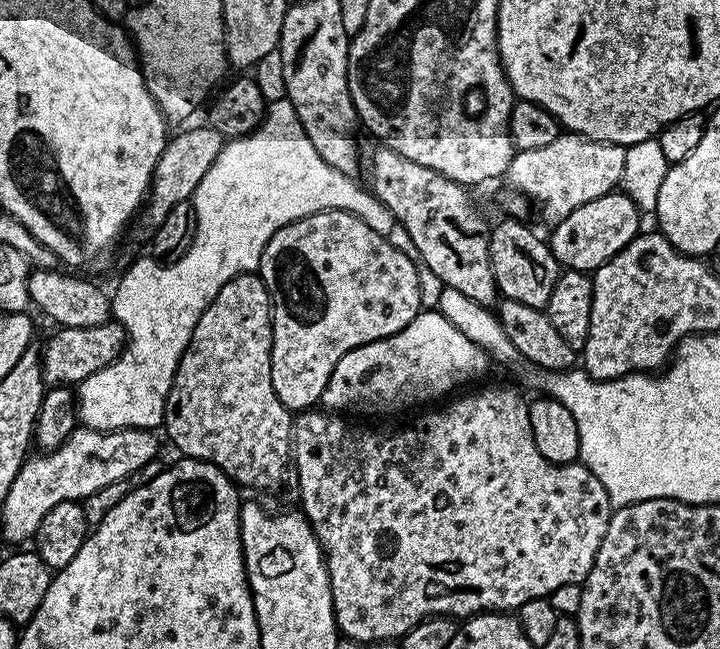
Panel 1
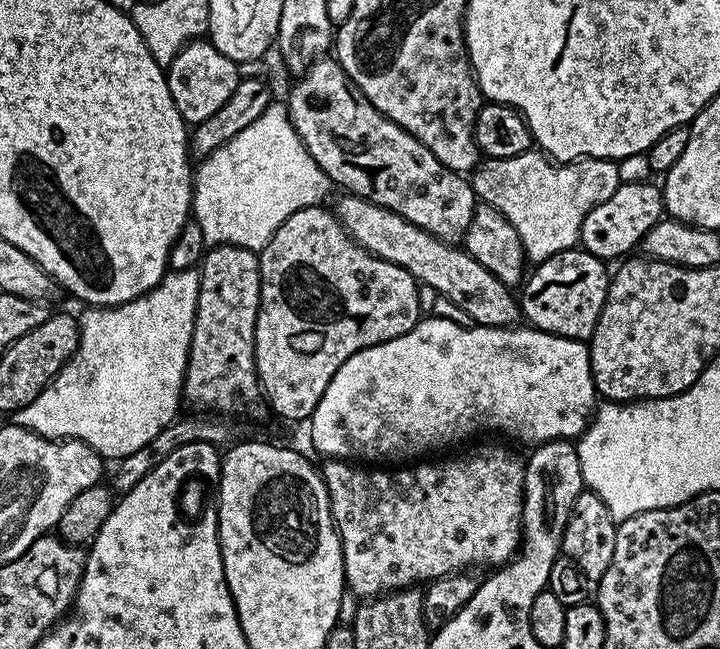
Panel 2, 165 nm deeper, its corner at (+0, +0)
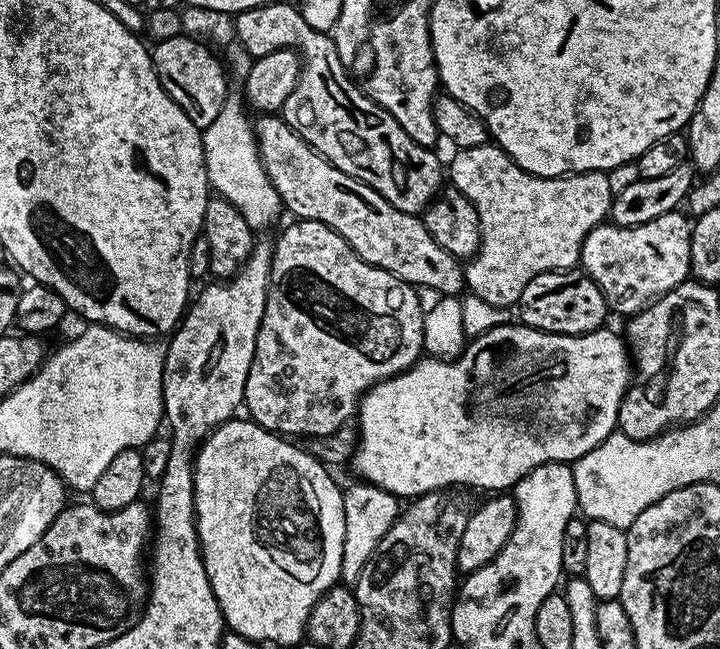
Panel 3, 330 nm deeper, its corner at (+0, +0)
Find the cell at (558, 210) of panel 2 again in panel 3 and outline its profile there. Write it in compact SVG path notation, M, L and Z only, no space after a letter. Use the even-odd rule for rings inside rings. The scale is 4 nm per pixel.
M495 142L462 148L451 154L453 155L452 161L447 161L446 164L447 179L450 181L451 187L458 189L472 203L474 210L478 210L478 222L480 223L480 248L476 255L463 265L466 288L471 295L482 298L483 301L494 307L511 309L513 306L519 305L522 290L526 290L528 283L534 278L538 278L538 274L575 269L580 264L580 248L584 245L584 239L590 234L590 230L594 230L609 219L614 193L610 190L607 172L574 172L567 176L535 176L522 170L522 166L515 164Z

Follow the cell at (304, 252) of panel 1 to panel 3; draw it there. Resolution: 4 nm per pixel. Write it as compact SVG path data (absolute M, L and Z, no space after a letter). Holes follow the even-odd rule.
M293 219L292 225L281 234L277 240L274 240L274 247L272 249L272 278L268 281L268 301L266 302L266 310L264 311L264 317L260 323L260 329L256 335L256 349L254 350L254 362L250 366L250 374L246 378L246 390L244 391L244 403L243 407L248 408L247 415L251 418L255 424L260 424L268 432L275 432L285 438L300 438L296 436L316 436L312 438L327 438L333 436L339 427L347 425L349 421L357 415L360 400L364 397L366 392L369 392L375 384L382 382L387 376L396 376L399 372L406 371L412 364L416 363L417 360L421 359L424 349L424 336L423 336L423 320L425 309L420 308L420 300L417 289L413 285L409 284L406 280L399 280L394 274L390 274L386 270L382 270L378 266L368 264L358 255L354 249L345 240L339 236L334 230L330 230L330 226L326 226L322 222L317 220L298 220Z

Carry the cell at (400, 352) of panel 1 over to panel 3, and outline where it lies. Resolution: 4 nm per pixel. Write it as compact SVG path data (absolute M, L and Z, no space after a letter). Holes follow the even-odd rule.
M511 322L509 324L498 325L496 328L490 329L488 332L484 332L475 338L467 341L467 347L455 359L435 359L435 358L421 358L412 364L404 372L399 372L396 376L387 376L382 382L378 382L364 394L364 397L360 400L360 406L358 409L358 443L355 447L355 455L352 457L350 464L351 467L356 467L356 472L361 481L370 483L375 487L380 487L384 491L390 492L397 498L415 498L418 496L424 496L428 492L438 492L441 490L455 489L455 484L469 484L472 488L496 488L492 490L508 490L511 489L519 480L521 480L526 474L530 474L530 470L534 470L538 466L543 464L551 464L553 462L575 462L580 459L581 456L585 456L590 450L594 450L594 446L598 446L607 436L612 435L617 431L616 419L618 418L618 410L620 409L620 403L622 398L628 392L628 385L634 375L633 369L630 367L630 352L626 347L626 340L623 335L620 336L616 332L611 332L611 327L605 326L603 328L596 329L595 332L587 332L581 336L560 336L557 332L543 332L537 328L529 328L527 324L523 322Z

